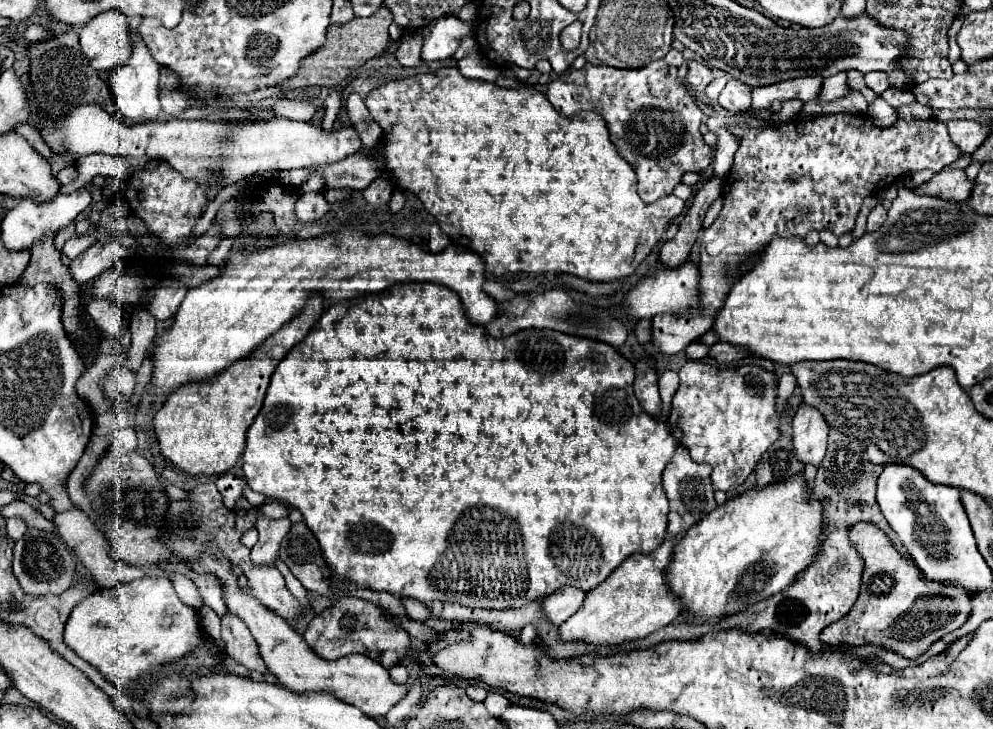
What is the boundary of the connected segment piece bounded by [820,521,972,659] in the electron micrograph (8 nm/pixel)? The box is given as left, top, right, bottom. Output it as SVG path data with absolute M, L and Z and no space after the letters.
M856 523L850 529L850 537L866 563L862 589L850 613L822 631L820 637L828 647L858 647L874 643L892 649L902 657L916 659L926 653L934 641L968 621L972 613L972 593L966 593L960 585L946 585L922 577L922 571L916 569L910 557L898 553L888 535L874 523Z

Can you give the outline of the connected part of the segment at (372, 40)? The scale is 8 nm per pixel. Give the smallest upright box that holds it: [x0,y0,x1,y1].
[276,7,392,89]

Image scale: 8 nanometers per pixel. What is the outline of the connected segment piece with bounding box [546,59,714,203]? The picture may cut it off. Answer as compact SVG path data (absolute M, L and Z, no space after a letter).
M662 59L642 69L586 65L580 71L570 69L556 77L546 93L554 109L566 117L580 111L596 111L606 119L612 143L638 175L638 193L644 203L670 195L684 173L700 173L714 159L714 149L704 143L700 133L702 111L694 105L694 97L686 91L684 79L678 79L676 71L678 67L666 65Z

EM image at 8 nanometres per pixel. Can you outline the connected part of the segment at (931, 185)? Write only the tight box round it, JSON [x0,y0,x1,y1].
[914,169,974,201]

